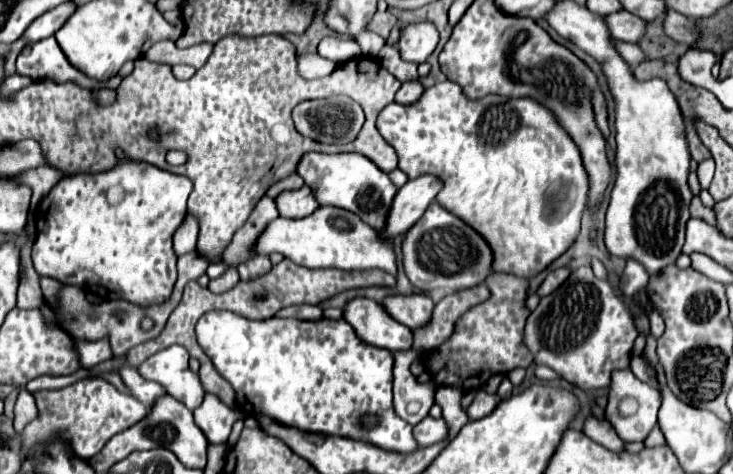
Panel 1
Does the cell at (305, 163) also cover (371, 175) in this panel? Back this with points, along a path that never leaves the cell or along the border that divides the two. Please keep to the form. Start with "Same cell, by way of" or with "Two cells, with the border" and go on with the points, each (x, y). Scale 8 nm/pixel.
Same cell, by way of (307, 157)

